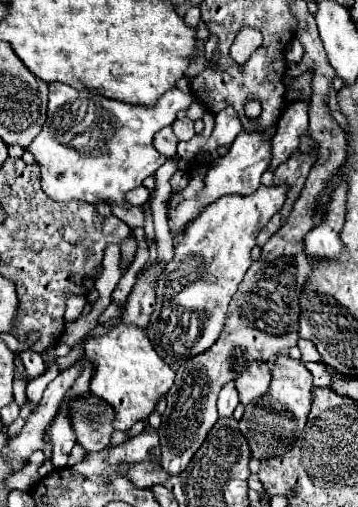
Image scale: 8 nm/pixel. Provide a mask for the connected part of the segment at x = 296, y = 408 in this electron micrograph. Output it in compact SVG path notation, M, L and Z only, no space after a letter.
M281 356L275 360L269 392L257 398L253 404L245 406L245 414L239 422L239 430L247 438L251 456L255 460L283 456L293 448L297 436L305 428L307 414L311 410L311 390L313 390L313 376L301 362L289 356Z

